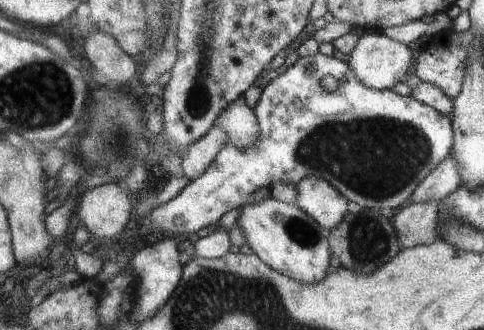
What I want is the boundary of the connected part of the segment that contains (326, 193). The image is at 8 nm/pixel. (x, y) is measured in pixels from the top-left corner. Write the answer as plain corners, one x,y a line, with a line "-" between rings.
309,177
297,186
298,205
328,232
334,231
349,214
350,202
328,182

